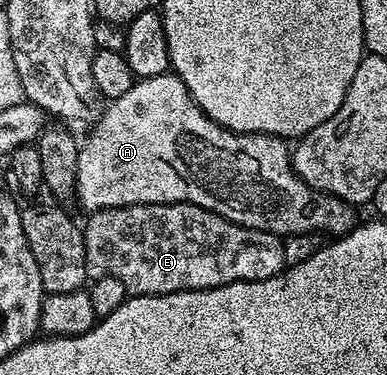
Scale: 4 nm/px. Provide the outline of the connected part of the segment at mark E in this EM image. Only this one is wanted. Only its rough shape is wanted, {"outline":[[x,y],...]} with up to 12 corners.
{"outline":[[187,202],[95,210],[91,279],[127,295],[263,282],[277,234]]}

